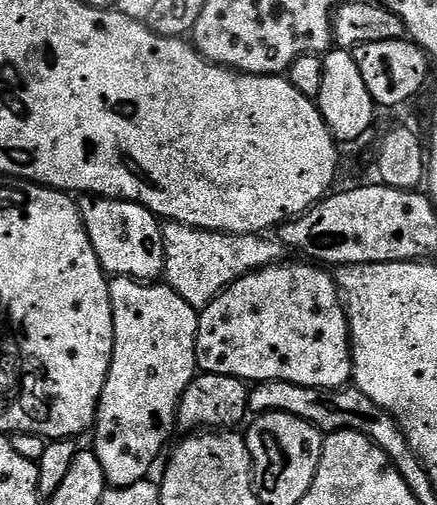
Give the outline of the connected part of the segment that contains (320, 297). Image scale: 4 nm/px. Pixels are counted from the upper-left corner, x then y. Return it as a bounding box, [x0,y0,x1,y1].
[197,260,353,390]

